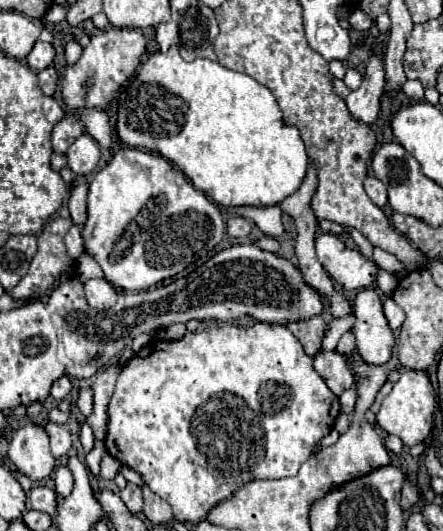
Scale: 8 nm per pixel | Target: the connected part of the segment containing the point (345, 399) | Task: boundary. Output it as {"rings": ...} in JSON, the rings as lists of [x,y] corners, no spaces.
{"rings":[[[355,384],[351,390],[345,390],[345,392],[341,394],[339,401],[341,413],[350,414],[351,408],[354,407],[355,402],[357,402],[357,384]]]}

